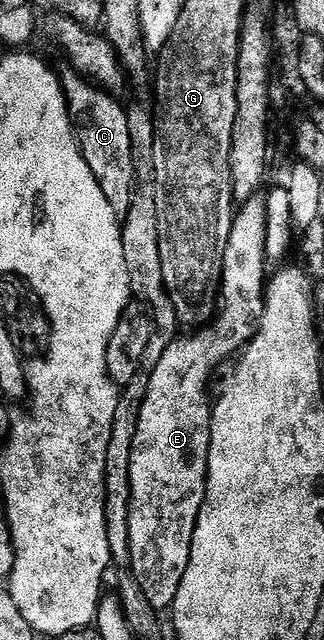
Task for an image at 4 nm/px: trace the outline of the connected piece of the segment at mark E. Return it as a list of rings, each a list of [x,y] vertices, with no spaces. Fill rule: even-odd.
[[[254,196],[242,203],[231,219],[223,257],[223,277],[219,284],[218,310],[213,321],[188,333],[191,334],[188,338],[168,341],[163,347],[161,360],[149,370],[129,468],[129,563],[130,573],[145,592],[152,608],[170,607],[174,603],[189,564],[191,537],[207,491],[213,409],[212,403],[207,403],[207,381],[215,365],[231,353],[234,355],[253,333],[265,290],[263,262],[266,244],[267,203],[262,197]],[[186,386],[187,394],[183,391]]]

